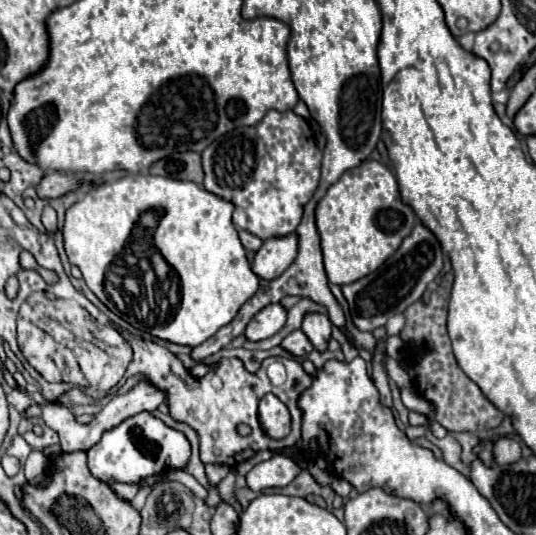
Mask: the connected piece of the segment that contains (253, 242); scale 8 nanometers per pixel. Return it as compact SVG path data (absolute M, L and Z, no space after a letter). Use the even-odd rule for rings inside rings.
M239 229L239 237L241 237L241 243L245 245L245 249L249 249L249 251L257 251L257 249L261 249L261 245L263 245L263 241L261 241L257 235L249 233L249 231L241 231L241 229Z

